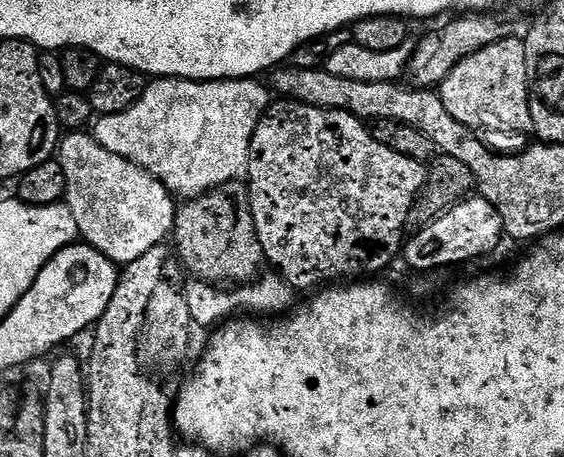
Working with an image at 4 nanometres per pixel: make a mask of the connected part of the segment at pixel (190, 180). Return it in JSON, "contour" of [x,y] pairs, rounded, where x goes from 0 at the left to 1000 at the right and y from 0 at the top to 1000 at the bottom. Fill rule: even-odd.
{"contour":[[[285,171],[270,177],[250,219],[243,219],[243,228],[222,245],[181,252],[167,269],[165,298],[172,315],[193,324],[193,333],[262,372],[312,435],[355,433],[392,403],[429,392],[436,383],[438,335],[445,330],[452,284],[484,223],[482,199],[459,179],[465,177],[443,171],[399,171],[392,179]]]}

